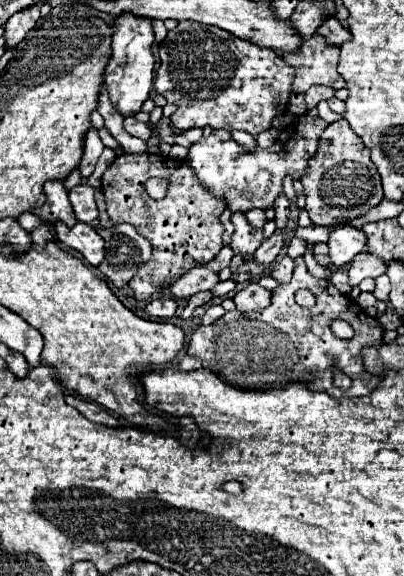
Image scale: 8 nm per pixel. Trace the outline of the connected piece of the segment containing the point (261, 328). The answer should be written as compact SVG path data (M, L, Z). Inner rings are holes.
M301 257L295 259L293 279L285 285L279 285L273 291L273 303L257 313L227 311L219 321L211 325L201 325L187 347L191 357L199 357L203 367L211 369L221 377L221 381L237 389L283 389L289 383L303 383L309 391L323 391L335 399L341 397L363 397L369 395L381 381L381 375L371 375L363 367L361 351L369 345L383 343L383 325L369 317L355 301L341 295L329 279L315 279L309 275ZM303 287L315 291L317 303L311 309L299 307L295 303L295 293ZM333 319L349 321L355 329L353 339L337 339L329 323ZM339 365L353 379L353 387L341 391L331 381L331 369Z

